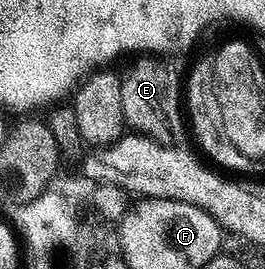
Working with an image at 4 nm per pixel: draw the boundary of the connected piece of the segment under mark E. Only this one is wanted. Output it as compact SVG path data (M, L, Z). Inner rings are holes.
M138 54L127 66L126 72L121 73L122 85L120 86L120 98L124 102L124 118L127 125L135 133L150 136L154 140L167 146L178 146L183 143L186 132L188 136L188 124L184 119L184 84L178 81L178 72L170 64L165 64L163 57L158 54Z

